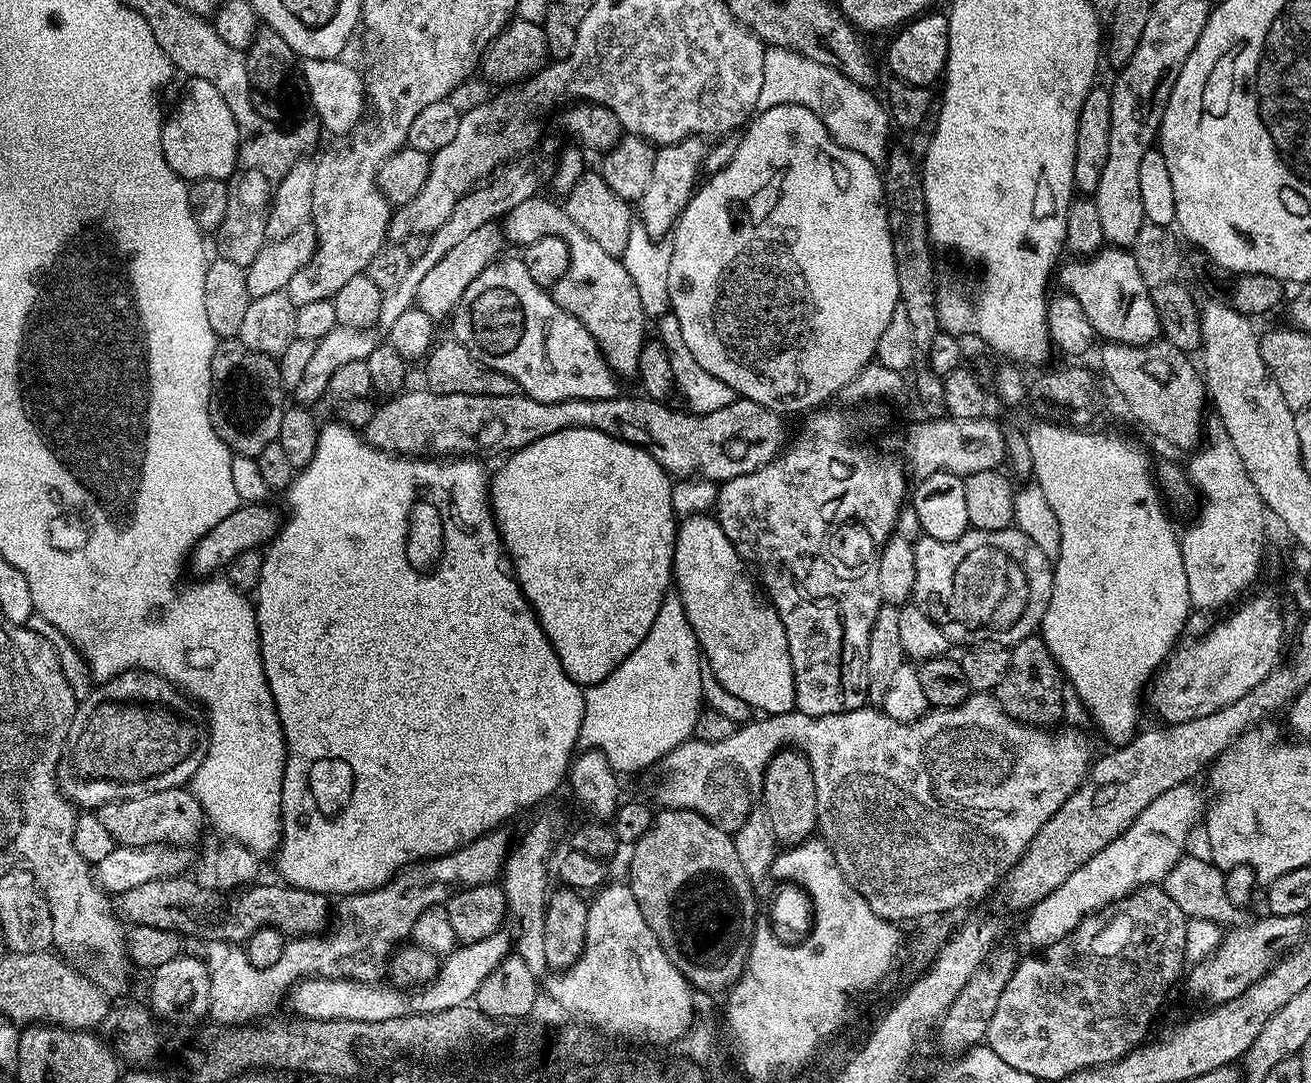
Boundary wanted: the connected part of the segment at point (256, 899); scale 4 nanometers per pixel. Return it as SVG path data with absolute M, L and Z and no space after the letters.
M260 882L247 893L249 896L241 902L236 910L236 920L240 923L236 928L236 936L240 939L237 941L247 941L248 937L256 933L256 929L269 926L280 929L281 932L292 938L315 936L327 929L324 927L328 924L329 897L325 893L307 892L301 888L276 884Z

